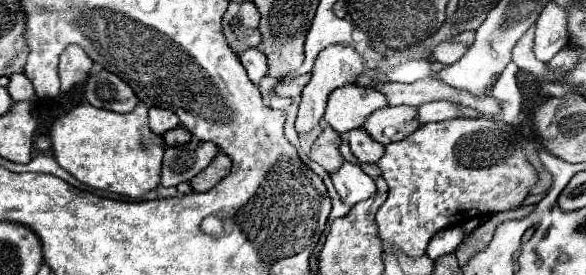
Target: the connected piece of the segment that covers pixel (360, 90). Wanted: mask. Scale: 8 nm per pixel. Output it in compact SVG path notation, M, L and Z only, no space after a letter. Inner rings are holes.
M344 85L336 89L332 97L328 97L328 107L322 119L342 135L356 127L362 127L372 111L382 109L386 105L388 101L378 89Z

